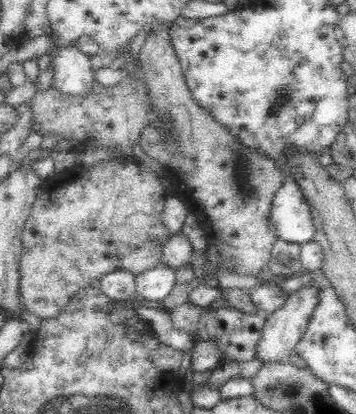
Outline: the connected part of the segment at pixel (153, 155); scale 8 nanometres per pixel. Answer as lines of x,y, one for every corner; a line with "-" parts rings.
161,24
156,25
156,30
146,37
146,42
143,44
140,54
138,55
138,63
141,70
142,80
145,83
152,104
152,111
147,124
147,129
143,129
139,133
139,143
144,153
153,161
159,163
165,175
172,181
173,188
171,191
181,198
185,203
189,204
190,213
197,217
197,223
200,225
206,236
206,251
204,253
206,259
225,273
234,273
235,275
243,274
257,278
260,284
267,284
274,280
272,272
269,269
269,260
271,257
271,249
278,235
275,226
270,221
271,202
274,198
275,192
283,185
285,178
288,178
287,173
284,172
278,163
271,159
268,155
262,153
254,147
247,147
236,135
233,135
227,127
219,123
208,111
205,111
193,98
190,89
187,87
185,78
183,76
179,60
175,56
175,50
171,46
171,38
169,38
169,27
161,28

